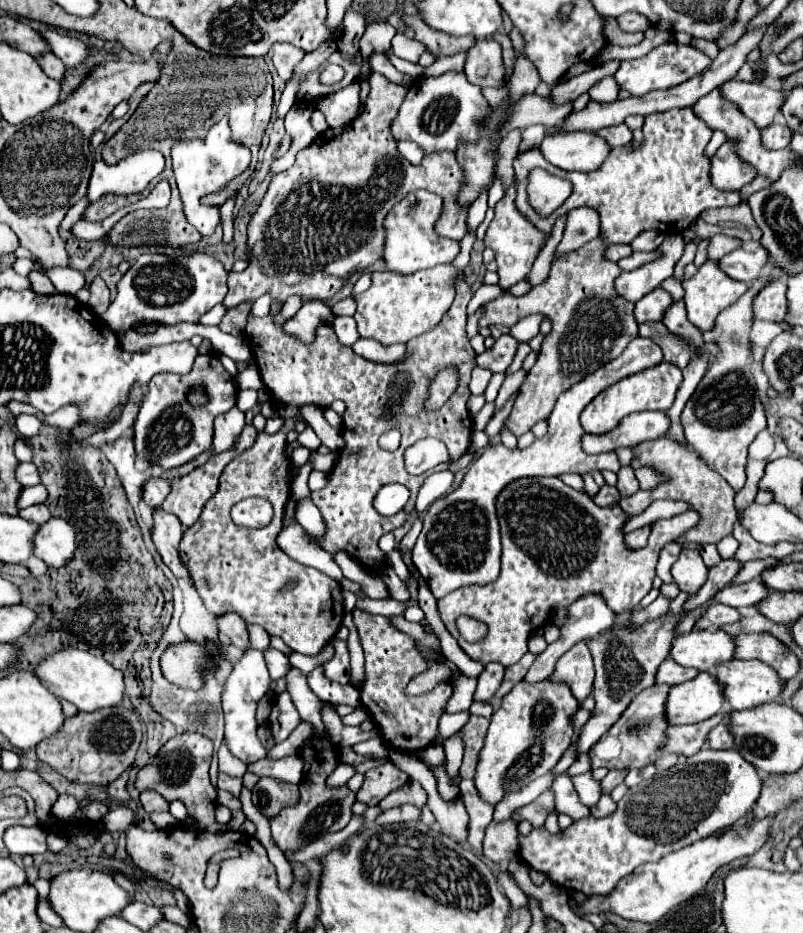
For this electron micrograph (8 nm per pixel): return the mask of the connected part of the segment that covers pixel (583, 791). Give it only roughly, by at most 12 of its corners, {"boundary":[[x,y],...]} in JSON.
{"boundary":[[591,773],[575,775],[571,781],[581,803],[595,805],[601,781]]}

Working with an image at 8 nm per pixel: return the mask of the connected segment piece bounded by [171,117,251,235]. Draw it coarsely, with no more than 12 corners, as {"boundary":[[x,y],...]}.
{"boundary":[[225,117],[201,139],[175,141],[173,173],[187,221],[201,235],[219,207],[201,198],[243,173],[251,151]]}

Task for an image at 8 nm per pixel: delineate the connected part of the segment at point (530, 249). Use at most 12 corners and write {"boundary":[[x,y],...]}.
{"boundary":[[515,185],[495,205],[485,247],[501,289],[523,281],[543,235],[519,215]]}

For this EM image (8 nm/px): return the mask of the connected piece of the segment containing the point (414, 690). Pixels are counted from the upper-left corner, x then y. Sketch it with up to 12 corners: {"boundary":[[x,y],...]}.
{"boundary":[[415,639],[427,669],[407,683],[407,697],[433,691],[439,683],[453,683],[459,671]]}

